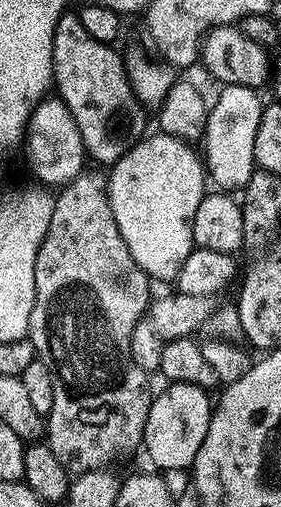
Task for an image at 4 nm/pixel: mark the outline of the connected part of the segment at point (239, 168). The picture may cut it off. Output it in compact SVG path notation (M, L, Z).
M253 86L221 87L218 94L218 103L211 105L206 120L205 145L210 145L214 153L214 166L222 170L230 166L230 182L237 188L244 188L254 174L256 163L254 161L254 141L256 132L260 128L260 116L264 105L263 99L258 99L259 91Z

